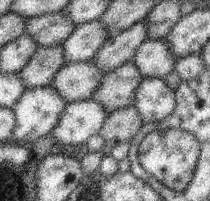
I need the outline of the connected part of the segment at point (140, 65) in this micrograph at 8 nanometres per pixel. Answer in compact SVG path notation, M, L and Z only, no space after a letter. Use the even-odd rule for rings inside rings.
M164 39L146 40L132 57L134 66L143 78L165 79L174 69L174 56Z

